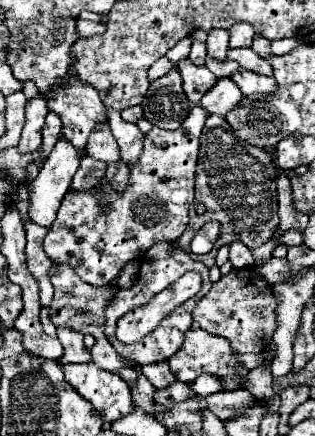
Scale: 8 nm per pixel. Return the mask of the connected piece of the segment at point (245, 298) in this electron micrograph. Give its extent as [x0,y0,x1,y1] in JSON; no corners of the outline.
[192,265,278,355]

